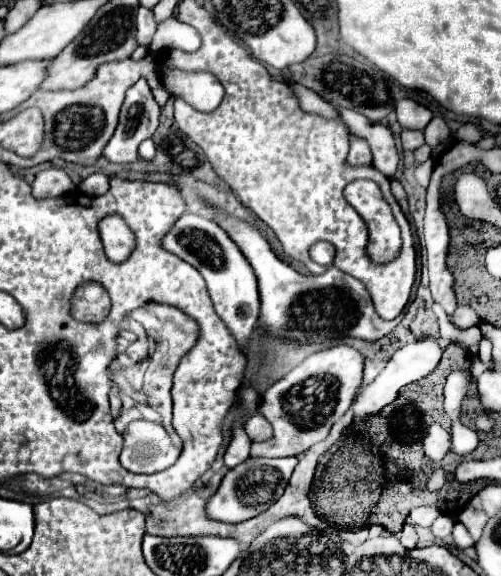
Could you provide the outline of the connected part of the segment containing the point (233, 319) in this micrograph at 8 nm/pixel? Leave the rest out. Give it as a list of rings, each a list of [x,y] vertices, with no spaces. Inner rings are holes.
[[[183,213],[181,219],[173,223],[161,245],[163,249],[167,247],[167,251],[193,265],[203,275],[217,315],[223,319],[223,323],[235,337],[239,349],[243,351],[247,339],[255,331],[255,323],[259,317],[259,293],[255,273],[239,247],[225,235],[221,227],[217,227],[215,221],[191,213]]]

